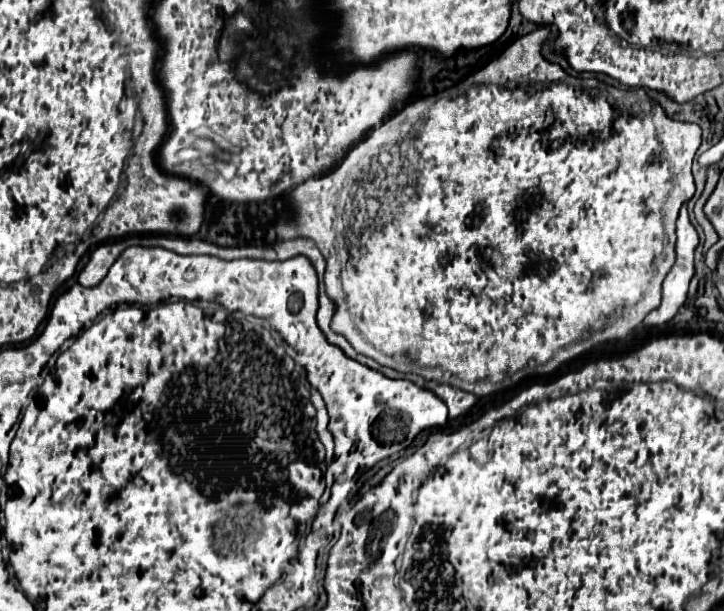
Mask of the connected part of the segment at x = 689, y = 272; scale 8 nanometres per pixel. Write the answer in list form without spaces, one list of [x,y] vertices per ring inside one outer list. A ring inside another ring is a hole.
[[[682,207],[682,211],[680,211],[676,235],[678,235],[676,263],[674,263],[672,271],[668,273],[668,277],[664,279],[662,305],[656,311],[652,311],[640,327],[662,325],[662,323],[670,321],[686,301],[688,283],[694,275],[694,251],[696,251],[696,245],[698,245],[698,233],[696,233],[696,229],[692,227],[692,223],[688,219],[686,207]]]

